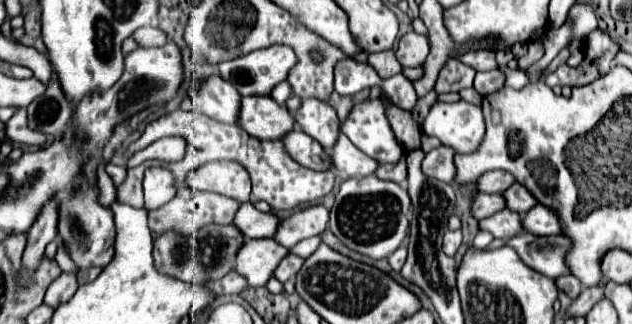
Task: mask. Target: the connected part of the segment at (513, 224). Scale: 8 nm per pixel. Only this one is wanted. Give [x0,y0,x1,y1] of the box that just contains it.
[479,209,521,239]

